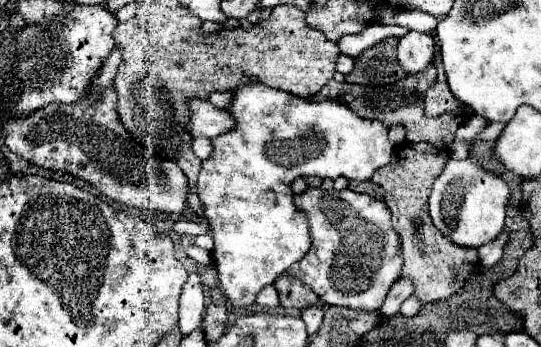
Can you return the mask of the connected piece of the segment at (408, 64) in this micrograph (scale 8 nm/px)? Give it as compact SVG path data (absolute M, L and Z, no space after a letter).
M411 30L399 38L397 60L407 74L421 72L427 64L433 62L433 54L435 54L435 42L425 32Z

